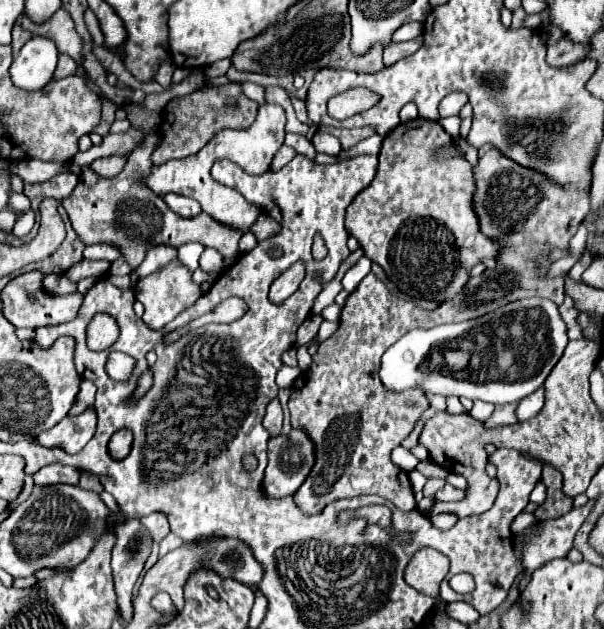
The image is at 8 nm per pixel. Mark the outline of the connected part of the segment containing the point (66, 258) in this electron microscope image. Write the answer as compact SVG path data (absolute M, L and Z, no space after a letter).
M59 206L59 214L61 214L61 218L63 218L63 222L65 222L65 226L67 226L67 238L61 242L61 248L55 250L49 258L25 266L21 272L39 270L39 272L43 272L43 274L65 274L69 268L73 268L77 262L83 260L85 244L79 240L79 236L77 236L75 230L71 228L71 222L69 222L67 212L65 212L63 206Z

